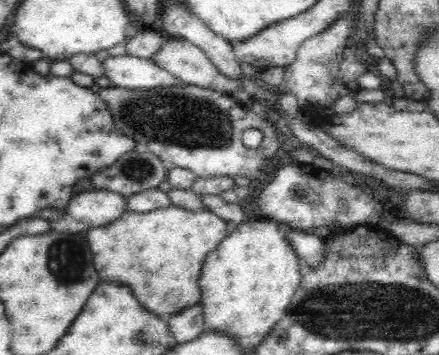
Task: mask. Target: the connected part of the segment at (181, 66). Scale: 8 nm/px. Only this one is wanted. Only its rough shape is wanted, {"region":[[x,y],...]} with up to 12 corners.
{"region":[[165,36],[149,59],[183,84],[230,95],[244,79],[221,75],[187,40]]}

